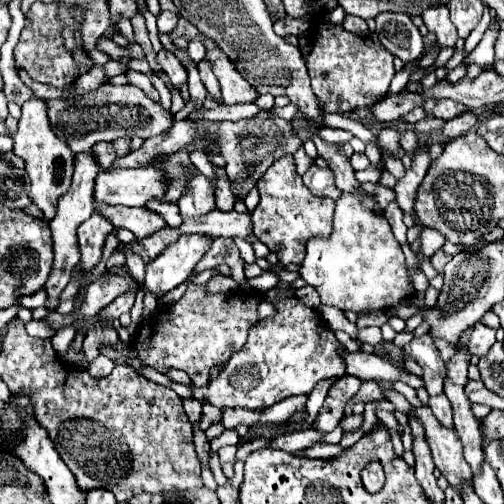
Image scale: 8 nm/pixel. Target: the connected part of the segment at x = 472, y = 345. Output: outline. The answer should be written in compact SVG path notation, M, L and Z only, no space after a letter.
M476 323L472 327L472 333L470 333L470 339L468 339L468 351L472 355L478 355L478 357L484 357L490 347L496 343L496 331L482 325L482 323Z

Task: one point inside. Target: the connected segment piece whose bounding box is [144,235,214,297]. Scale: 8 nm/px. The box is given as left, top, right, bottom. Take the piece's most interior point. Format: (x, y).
(174, 266)

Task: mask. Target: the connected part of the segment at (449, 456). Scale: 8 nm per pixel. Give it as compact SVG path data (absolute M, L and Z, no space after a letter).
M384 391L384 393L388 397L388 401L392 401L396 405L396 411L402 411L406 415L416 413L416 417L420 417L420 421L424 423L424 429L426 429L428 445L430 445L436 467L440 469L442 477L450 483L450 487L454 487L458 493L462 493L462 485L472 479L472 469L462 455L464 447L456 435L456 429L440 425L440 421L434 417L434 413L428 407L416 409L404 399L404 395L400 395L396 391Z

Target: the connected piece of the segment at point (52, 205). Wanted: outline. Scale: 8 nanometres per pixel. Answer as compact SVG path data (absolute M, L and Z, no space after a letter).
M32 99L22 105L22 117L14 139L14 153L24 159L26 173L30 177L30 199L32 203L42 211L42 219L46 223L52 221L56 215L58 199L68 191L72 173L74 173L74 153L68 149L66 143L62 143L48 125L46 105L42 99Z

